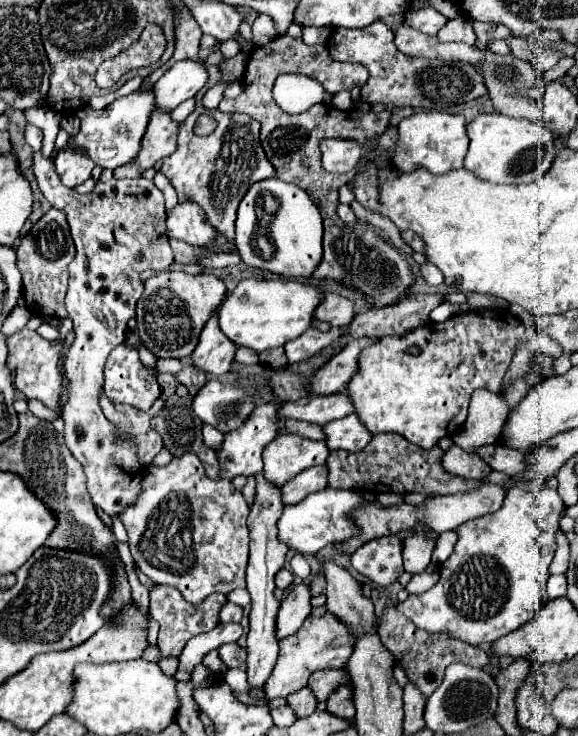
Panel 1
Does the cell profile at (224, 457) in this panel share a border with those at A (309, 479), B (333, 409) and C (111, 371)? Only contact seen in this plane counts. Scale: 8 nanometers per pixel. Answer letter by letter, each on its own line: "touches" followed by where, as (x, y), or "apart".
A: apart
B: touches (277, 410)
C: apart

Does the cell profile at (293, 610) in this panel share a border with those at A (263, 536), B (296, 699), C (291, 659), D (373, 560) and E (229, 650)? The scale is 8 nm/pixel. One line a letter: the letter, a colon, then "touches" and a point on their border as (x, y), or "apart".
A: touches (275, 622)
B: apart
C: touches (297, 630)
D: apart
E: apart

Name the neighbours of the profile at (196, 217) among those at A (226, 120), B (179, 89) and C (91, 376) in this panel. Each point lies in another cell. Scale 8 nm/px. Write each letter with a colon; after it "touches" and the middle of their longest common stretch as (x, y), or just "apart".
A: touches (203, 211)
B: apart
C: touches (166, 226)

